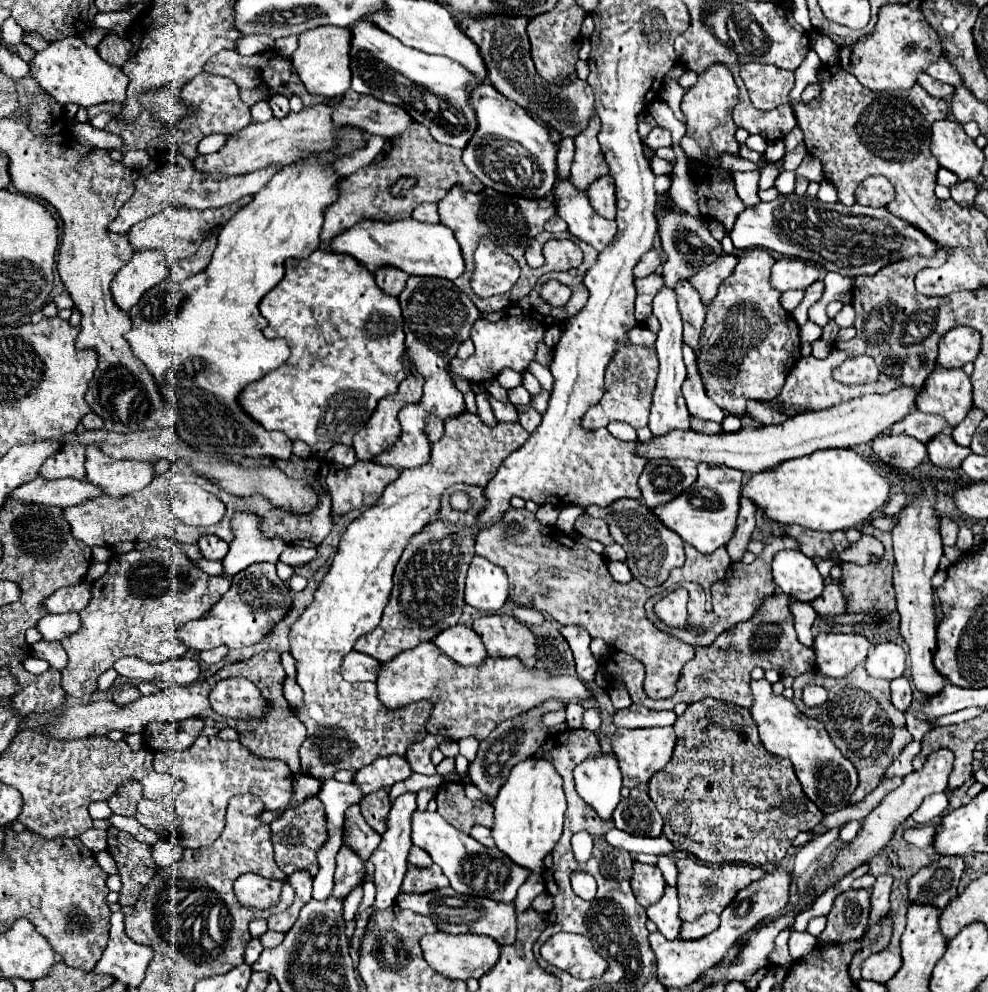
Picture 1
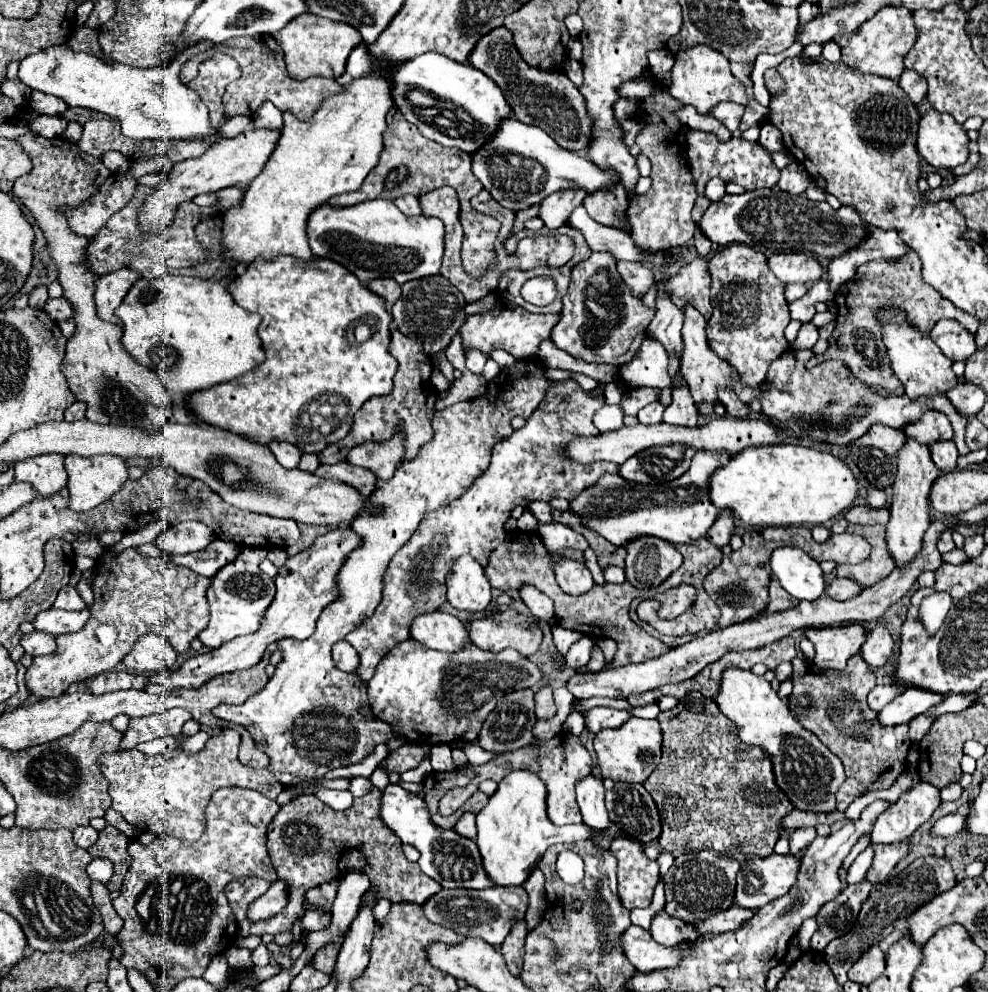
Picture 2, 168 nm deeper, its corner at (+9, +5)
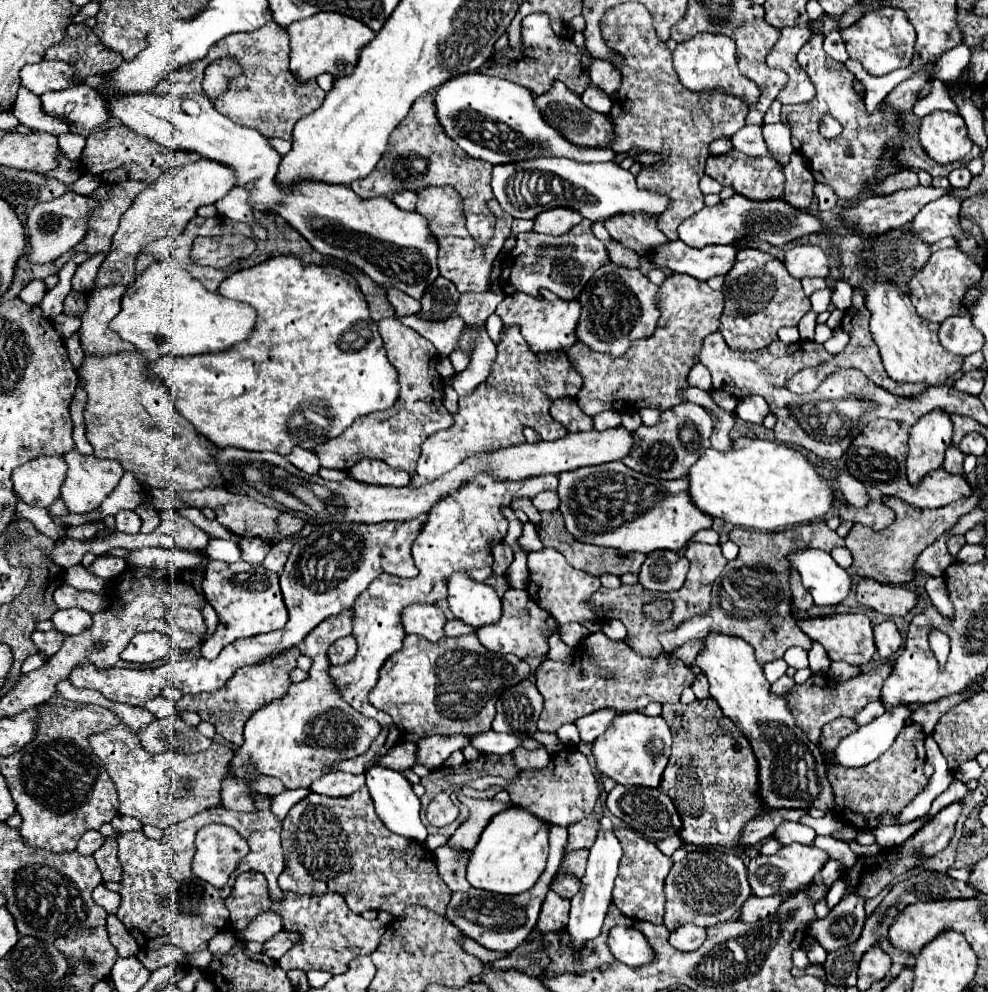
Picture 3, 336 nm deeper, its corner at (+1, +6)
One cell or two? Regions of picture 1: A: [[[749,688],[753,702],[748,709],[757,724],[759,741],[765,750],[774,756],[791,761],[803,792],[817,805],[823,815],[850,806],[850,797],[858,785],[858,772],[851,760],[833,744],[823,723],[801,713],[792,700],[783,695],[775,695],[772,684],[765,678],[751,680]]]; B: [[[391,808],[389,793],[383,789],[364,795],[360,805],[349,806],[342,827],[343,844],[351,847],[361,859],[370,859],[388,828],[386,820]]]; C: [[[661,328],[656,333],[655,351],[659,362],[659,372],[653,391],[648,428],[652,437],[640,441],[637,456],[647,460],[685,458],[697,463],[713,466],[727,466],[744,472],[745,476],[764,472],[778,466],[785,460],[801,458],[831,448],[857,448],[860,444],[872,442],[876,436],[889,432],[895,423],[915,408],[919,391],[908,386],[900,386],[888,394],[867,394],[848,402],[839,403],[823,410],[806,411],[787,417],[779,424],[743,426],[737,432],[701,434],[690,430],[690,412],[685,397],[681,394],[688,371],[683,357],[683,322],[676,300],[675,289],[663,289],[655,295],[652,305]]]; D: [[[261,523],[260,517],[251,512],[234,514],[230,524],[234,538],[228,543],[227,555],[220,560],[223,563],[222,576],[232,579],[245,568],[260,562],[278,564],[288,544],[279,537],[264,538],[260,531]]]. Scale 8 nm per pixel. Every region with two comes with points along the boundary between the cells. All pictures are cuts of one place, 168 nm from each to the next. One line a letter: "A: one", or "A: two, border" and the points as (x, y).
A: one
B: two, border (360, 805), (359, 809), (363, 818), (381, 835)
C: two, border (689, 429), (677, 429), (668, 431), (663, 435), (652, 435)
D: one

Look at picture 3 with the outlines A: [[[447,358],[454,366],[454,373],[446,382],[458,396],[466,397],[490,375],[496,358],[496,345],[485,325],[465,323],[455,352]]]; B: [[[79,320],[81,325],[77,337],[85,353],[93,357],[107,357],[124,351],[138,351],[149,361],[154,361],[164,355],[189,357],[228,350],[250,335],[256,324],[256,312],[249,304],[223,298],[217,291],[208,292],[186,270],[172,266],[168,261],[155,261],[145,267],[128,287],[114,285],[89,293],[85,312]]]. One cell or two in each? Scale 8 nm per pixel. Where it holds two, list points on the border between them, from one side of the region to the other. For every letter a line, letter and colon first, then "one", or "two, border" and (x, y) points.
A: two, border (455, 351), (467, 351), (469, 353), (469, 361), (466, 367), (448, 382)
B: two, border (127, 287), (121, 296), (117, 313), (107, 326), (125, 341), (131, 343), (137, 350)

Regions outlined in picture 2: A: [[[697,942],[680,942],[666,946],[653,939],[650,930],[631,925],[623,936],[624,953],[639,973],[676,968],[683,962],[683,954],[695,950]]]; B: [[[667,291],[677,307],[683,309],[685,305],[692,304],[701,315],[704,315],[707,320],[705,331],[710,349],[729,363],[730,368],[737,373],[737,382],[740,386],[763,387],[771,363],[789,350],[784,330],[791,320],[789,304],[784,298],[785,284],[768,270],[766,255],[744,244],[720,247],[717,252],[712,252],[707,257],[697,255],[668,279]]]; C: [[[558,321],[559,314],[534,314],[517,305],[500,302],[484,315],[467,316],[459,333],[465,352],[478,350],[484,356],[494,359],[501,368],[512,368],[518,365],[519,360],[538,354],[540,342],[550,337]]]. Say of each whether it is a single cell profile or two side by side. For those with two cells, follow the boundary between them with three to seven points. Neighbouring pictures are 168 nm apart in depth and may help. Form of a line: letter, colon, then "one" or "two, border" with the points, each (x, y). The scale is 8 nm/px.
A: one
B: two, border (710, 256), (708, 258), (708, 273), (710, 276), (710, 304), (712, 312), (707, 320)
C: two, border (491, 357), (490, 354), (495, 349), (503, 349), (511, 353), (518, 360)

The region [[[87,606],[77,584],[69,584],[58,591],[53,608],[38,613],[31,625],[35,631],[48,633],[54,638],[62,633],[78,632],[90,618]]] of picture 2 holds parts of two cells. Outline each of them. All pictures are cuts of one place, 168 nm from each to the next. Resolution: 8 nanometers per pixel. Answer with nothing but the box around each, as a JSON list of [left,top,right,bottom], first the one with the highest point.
[[53,584,87,610],[31,608,90,637]]

